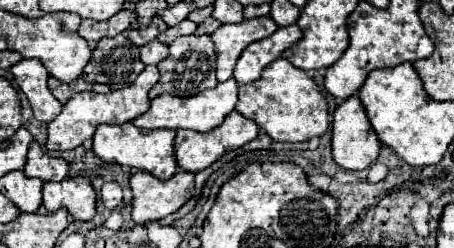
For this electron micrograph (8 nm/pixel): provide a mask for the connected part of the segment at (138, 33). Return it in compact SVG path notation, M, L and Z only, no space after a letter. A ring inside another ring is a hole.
M158 16L152 18L152 22L146 26L146 28L138 28L138 30L126 30L124 34L136 44L136 46L144 46L148 44L150 40L154 40L162 30L166 30L168 26L164 24L164 20L160 20Z

